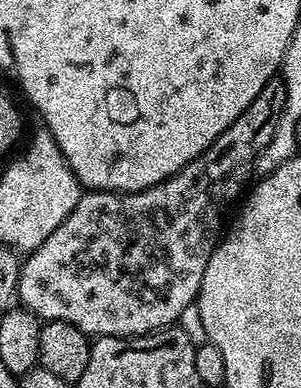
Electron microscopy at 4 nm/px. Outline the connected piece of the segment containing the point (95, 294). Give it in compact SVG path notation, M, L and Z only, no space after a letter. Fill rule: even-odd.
M253 98L237 122L230 124L200 156L193 158L193 162L186 164L176 176L140 192L84 191L77 206L73 206L61 226L57 226L57 230L53 230L33 249L28 260L22 261L17 285L18 303L40 321L69 322L91 338L145 336L149 332L158 332L160 328L172 327L180 314L196 303L205 266L216 245L209 232L215 228L217 220L211 218L209 226L207 216L211 216L209 212L217 211L217 206L226 209L235 199L240 199L244 191L243 179L252 175L255 160L271 141L277 123L276 116L277 108L267 108L267 112L259 116L259 100ZM131 278L149 282L139 284ZM143 286L149 288L149 294L137 292ZM115 298L117 302L133 298L133 318L115 318Z

